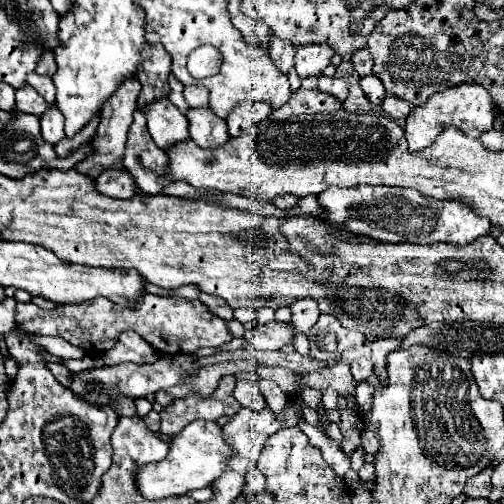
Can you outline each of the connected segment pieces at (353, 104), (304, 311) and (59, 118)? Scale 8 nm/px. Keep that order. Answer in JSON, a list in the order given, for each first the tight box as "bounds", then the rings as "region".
[{"bounds":[343,84,373,112],"region":[[[353,84],[353,86],[349,86],[349,96],[343,102],[343,108],[347,112],[371,112],[373,104],[367,100],[367,96],[361,90],[361,86]]]},{"bounds":[289,298,319,334],"region":[[[305,298],[305,300],[297,300],[297,302],[291,304],[289,308],[291,308],[291,314],[293,314],[293,318],[291,318],[293,326],[295,326],[299,332],[307,334],[307,332],[315,326],[315,322],[317,322],[317,318],[319,318],[317,302],[313,302],[313,298]]]},{"bounds":[41,106,65,144],"region":[[[51,106],[41,116],[41,136],[49,144],[57,144],[61,138],[65,138],[65,132],[63,132],[63,114],[57,110],[57,106]]]}]

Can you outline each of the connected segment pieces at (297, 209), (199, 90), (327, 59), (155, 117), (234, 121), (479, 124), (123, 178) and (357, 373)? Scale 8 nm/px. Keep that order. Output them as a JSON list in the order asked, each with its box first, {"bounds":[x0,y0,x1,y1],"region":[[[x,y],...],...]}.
[{"bounds":[285,196,325,218],"region":[[[309,196],[309,198],[301,198],[289,212],[285,214],[309,214],[309,216],[319,216],[319,218],[325,218],[325,214],[319,210],[319,202],[315,196]]]},{"bounds":[185,84,209,108],"region":[[[203,84],[187,86],[185,88],[185,100],[191,108],[209,108],[209,90]]]},{"bounds":[295,44,335,78],"region":[[[327,44],[299,46],[297,54],[295,54],[295,70],[297,70],[299,78],[319,76],[331,64],[333,54],[335,52]]]},{"bounds":[145,100,189,150],"region":[[[169,100],[153,102],[145,110],[145,116],[149,134],[161,150],[189,140],[189,122]]]},{"bounds":[227,102,273,136],"region":[[[241,102],[227,116],[229,136],[241,136],[241,134],[251,132],[251,126],[253,128],[253,124],[257,124],[257,120],[267,118],[271,114],[271,110],[273,108],[265,102]]]},{"bounds":[405,84,495,152],"region":[[[459,84],[433,94],[423,106],[413,108],[413,112],[405,122],[405,138],[409,142],[409,150],[413,152],[423,150],[431,142],[435,142],[437,134],[441,134],[441,130],[445,128],[443,124],[457,126],[469,138],[479,138],[483,132],[493,130],[493,118],[495,118],[495,108],[491,102],[491,94],[479,84]]]},{"bounds":[97,168,137,198],"region":[[[123,168],[123,170],[105,170],[97,180],[97,190],[111,198],[131,198],[137,190],[135,178]]]},{"bounds":[351,358,373,382],"region":[[[359,358],[351,363],[351,374],[357,382],[367,380],[373,374],[373,362],[369,358]]]}]

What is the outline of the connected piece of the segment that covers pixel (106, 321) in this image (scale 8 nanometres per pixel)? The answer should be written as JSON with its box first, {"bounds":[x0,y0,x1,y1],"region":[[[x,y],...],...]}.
{"bounds":[15,294,233,356],"region":[[[145,294],[135,308],[113,304],[107,298],[95,298],[83,304],[57,304],[53,310],[45,310],[35,306],[33,302],[17,304],[15,322],[31,332],[31,334],[51,334],[61,336],[73,346],[89,352],[107,352],[117,344],[121,332],[133,330],[143,340],[147,340],[157,352],[173,356],[173,354],[193,354],[205,346],[223,346],[233,336],[227,330],[227,322],[219,316],[211,314],[207,306],[199,300],[183,300],[183,298],[169,298],[169,296],[155,296]]]}

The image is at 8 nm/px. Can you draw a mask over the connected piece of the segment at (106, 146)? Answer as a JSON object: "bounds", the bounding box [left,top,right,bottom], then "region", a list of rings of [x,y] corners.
{"bounds":[75,80,141,172],"region":[[[127,80],[125,84],[121,84],[121,90],[117,90],[113,94],[113,98],[109,98],[101,110],[101,122],[97,128],[97,134],[93,138],[93,152],[87,154],[87,158],[83,162],[79,162],[75,166],[77,172],[89,172],[93,168],[111,168],[115,164],[123,162],[123,152],[125,152],[125,138],[129,132],[129,126],[133,122],[133,112],[135,112],[135,102],[137,102],[137,94],[141,90],[141,84],[137,80]]]}

